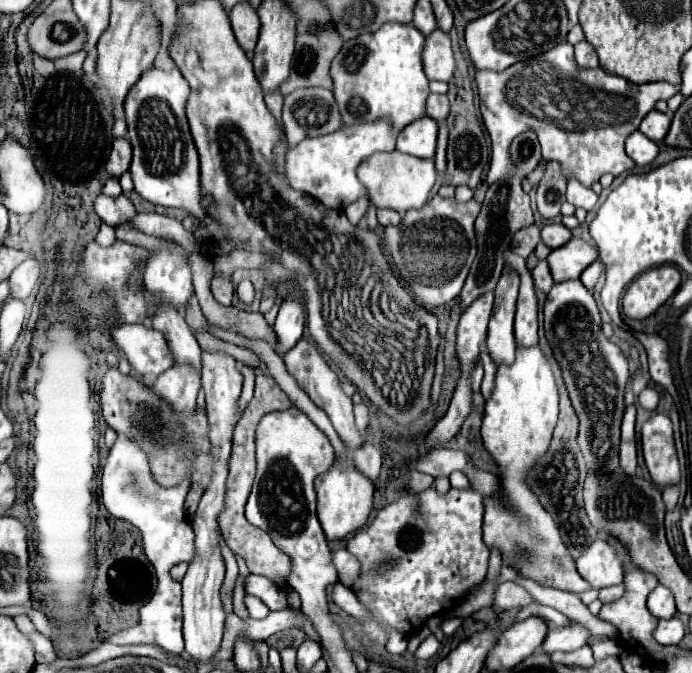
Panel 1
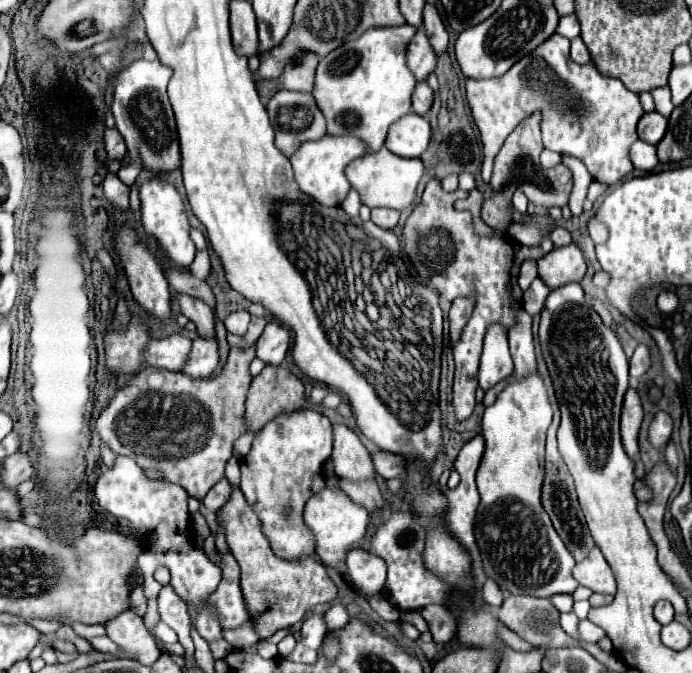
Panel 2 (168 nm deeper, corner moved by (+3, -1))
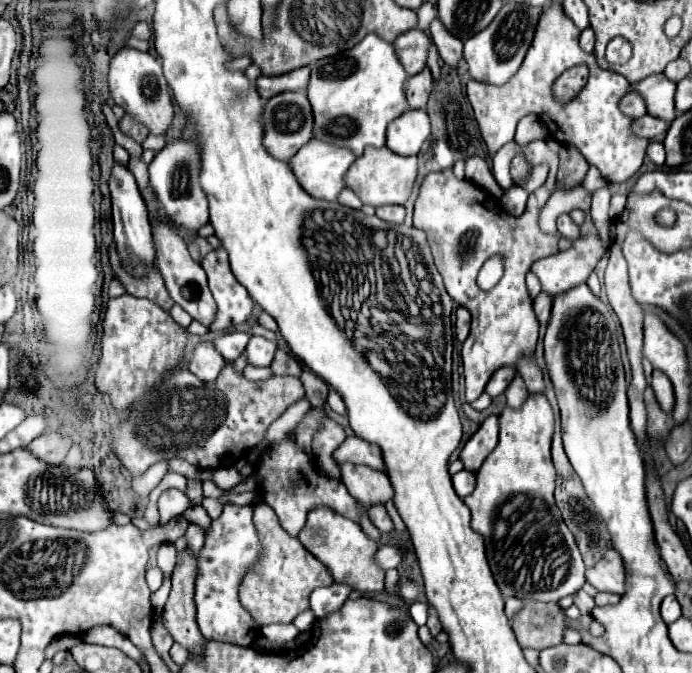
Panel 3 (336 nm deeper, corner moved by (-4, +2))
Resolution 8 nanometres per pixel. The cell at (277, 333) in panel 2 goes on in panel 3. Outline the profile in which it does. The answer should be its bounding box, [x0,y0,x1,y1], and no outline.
[245,337,277,367]

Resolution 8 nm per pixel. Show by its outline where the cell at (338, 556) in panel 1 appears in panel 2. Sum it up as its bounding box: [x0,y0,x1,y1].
[346,548,386,596]

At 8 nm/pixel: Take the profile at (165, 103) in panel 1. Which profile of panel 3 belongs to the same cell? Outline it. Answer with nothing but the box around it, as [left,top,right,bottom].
[109,49,173,135]

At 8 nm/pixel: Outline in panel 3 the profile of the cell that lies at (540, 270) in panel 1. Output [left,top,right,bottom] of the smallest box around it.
[533,291,553,325]

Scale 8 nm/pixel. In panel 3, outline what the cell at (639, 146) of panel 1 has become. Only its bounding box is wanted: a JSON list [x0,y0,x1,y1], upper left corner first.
[647,141,665,165]

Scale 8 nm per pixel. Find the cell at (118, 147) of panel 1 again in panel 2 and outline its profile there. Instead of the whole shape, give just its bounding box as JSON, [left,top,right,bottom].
[104,128,126,160]

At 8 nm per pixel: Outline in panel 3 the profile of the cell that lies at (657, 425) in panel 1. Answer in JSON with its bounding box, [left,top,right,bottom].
[651,371,675,413]

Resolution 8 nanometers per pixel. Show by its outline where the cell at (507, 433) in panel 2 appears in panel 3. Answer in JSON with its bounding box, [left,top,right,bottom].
[465,393,585,601]

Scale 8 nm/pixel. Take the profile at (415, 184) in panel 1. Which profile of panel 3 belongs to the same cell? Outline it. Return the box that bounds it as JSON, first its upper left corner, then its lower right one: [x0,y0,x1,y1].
[345,147,417,207]

